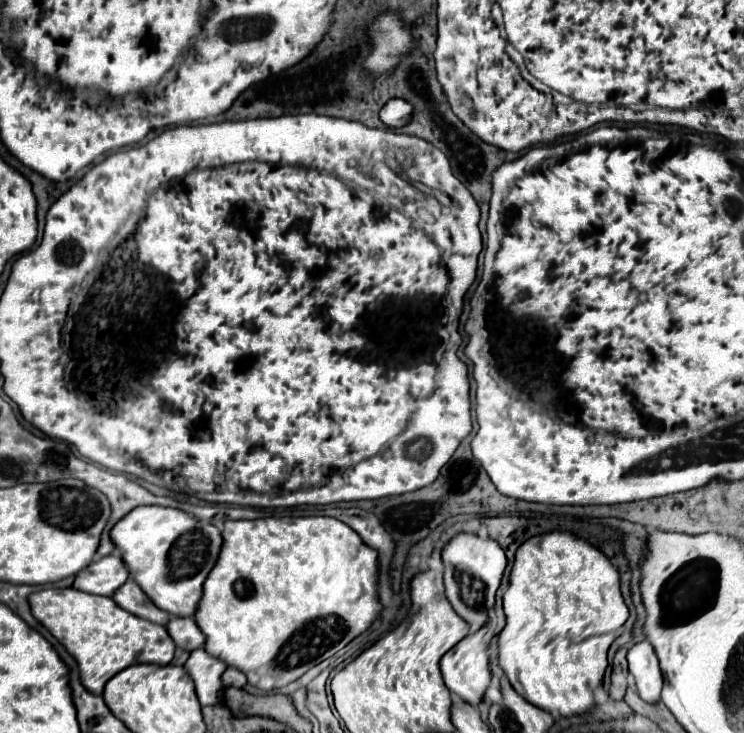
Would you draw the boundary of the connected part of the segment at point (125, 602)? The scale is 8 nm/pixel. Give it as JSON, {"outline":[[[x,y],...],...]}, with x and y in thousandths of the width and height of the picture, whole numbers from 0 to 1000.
{"outline":[[[172,790],[151,814],[164,831],[169,831],[172,836],[180,836],[183,842],[199,844],[204,850],[212,853],[223,853],[228,839],[218,831],[212,831],[210,825],[204,825],[204,820],[191,809],[188,798],[183,798],[180,790]]]}

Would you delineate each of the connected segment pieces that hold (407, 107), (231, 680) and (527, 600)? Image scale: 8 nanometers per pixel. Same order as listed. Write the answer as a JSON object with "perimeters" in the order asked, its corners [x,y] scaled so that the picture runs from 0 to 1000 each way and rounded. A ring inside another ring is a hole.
{"perimeters":[[[[543,135],[522,138],[511,151],[511,162],[522,173],[543,173],[551,165],[551,160],[554,160],[554,141]]],[[[306,910],[301,915],[301,921],[298,921],[298,929],[301,929],[304,937],[328,937],[331,935],[331,921],[325,915],[320,915],[320,913]]],[[[745,724],[745,727],[715,733],[715,735],[704,738],[699,744],[699,749],[694,752],[694,765],[691,765],[691,774],[688,774],[688,782],[685,782],[685,798],[683,798],[675,817],[677,817],[680,853],[677,853],[675,864],[669,866],[669,907],[680,918],[691,943],[699,945],[699,951],[704,951],[712,962],[720,962],[720,965],[726,965],[737,973],[750,973],[753,978],[769,978],[769,975],[790,973],[798,965],[798,940],[809,935],[809,926],[812,926],[812,918],[815,918],[815,910],[817,910],[817,899],[815,899],[817,883],[831,869],[831,864],[833,864],[831,858],[836,855],[836,850],[844,844],[844,828],[841,828],[836,809],[833,809],[833,787],[831,787],[828,774],[820,768],[820,763],[812,760],[804,749],[798,749],[785,735],[777,735],[766,727]]]]}

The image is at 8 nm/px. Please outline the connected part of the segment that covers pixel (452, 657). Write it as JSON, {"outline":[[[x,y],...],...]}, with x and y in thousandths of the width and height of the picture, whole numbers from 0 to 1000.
{"outline":[[[648,855],[645,861],[624,869],[613,883],[608,883],[591,902],[591,915],[597,924],[599,937],[605,940],[605,945],[610,945],[616,954],[621,954],[624,959],[632,962],[645,962],[651,956],[651,945],[661,929],[659,913],[656,913],[656,894],[653,894],[653,880],[648,874],[653,864],[653,855]]]}

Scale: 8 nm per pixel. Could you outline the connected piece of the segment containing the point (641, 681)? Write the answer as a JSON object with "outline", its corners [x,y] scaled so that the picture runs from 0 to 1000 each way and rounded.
{"outline":[[[871,874],[855,877],[844,888],[844,913],[855,926],[858,948],[863,951],[863,956],[882,962],[887,954],[887,940],[892,929],[890,929],[890,918],[884,910],[884,899]]]}

